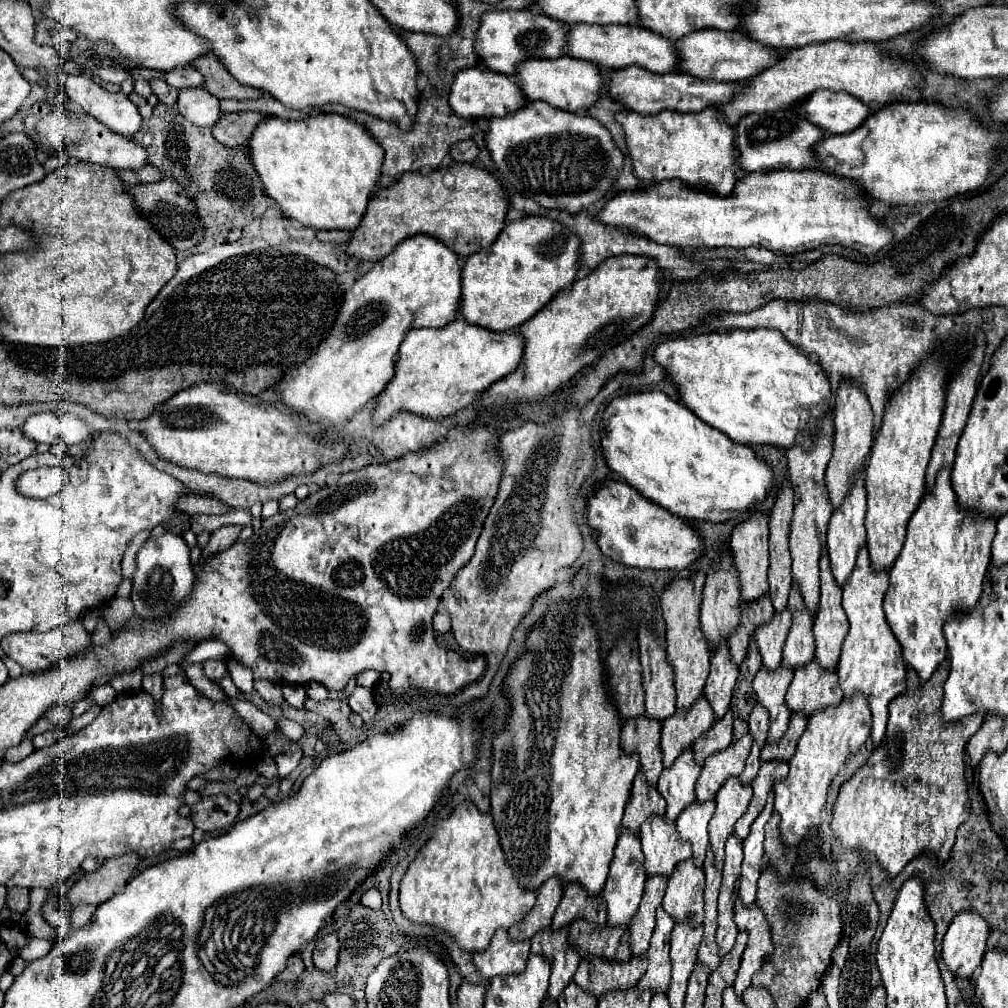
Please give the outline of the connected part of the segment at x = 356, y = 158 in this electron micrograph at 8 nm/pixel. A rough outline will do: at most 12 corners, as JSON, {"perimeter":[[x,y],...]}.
{"perimeter":[[337,113],[267,117],[265,193],[315,229],[361,223],[383,149]]}

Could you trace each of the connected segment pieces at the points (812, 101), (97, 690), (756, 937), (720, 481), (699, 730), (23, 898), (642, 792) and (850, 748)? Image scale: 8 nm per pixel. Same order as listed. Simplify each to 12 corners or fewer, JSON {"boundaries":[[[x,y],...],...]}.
{"boundaries":[[[817,89],[795,113],[837,135],[871,109],[849,93]],[[109,683],[97,685],[87,699],[107,705],[115,699],[115,689]],[[735,901],[735,923],[749,933],[733,985],[741,993],[773,951],[759,905]],[[663,391],[615,397],[607,467],[683,519],[761,503],[771,467]],[[705,697],[677,709],[661,729],[663,765],[691,747],[713,723]],[[9,889],[7,907],[19,913],[29,909],[27,889]],[[639,769],[621,825],[639,833],[645,819],[665,813],[657,787]],[[869,701],[809,717],[775,785],[781,837],[819,825],[831,779],[871,733]]]}

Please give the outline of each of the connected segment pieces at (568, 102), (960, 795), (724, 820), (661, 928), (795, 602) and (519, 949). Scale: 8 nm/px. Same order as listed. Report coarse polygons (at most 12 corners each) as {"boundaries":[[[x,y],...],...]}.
{"boundaries":[[[525,61],[525,99],[579,113],[603,89],[597,65]],[[945,659],[889,703],[831,827],[891,877],[947,861],[969,817],[965,745],[941,725]],[[729,777],[715,797],[709,843],[715,867],[735,821],[745,813],[753,791]],[[661,907],[639,991],[667,991],[669,933],[675,921]],[[791,585],[793,623],[783,661],[795,669],[815,657],[813,617]],[[497,929],[473,961],[485,979],[521,973],[529,941]]]}

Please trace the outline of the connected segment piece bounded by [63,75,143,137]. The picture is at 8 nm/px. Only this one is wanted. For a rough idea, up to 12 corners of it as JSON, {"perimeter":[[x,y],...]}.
{"perimeter":[[65,75],[63,89],[85,113],[119,135],[141,129],[127,95],[107,93],[85,75]]}

